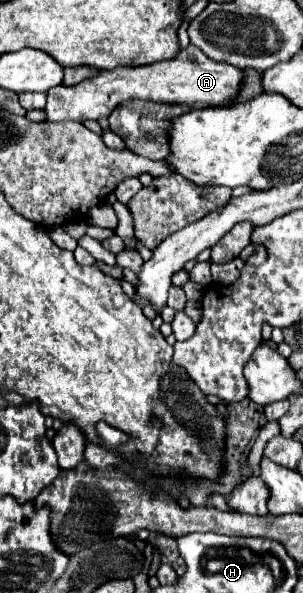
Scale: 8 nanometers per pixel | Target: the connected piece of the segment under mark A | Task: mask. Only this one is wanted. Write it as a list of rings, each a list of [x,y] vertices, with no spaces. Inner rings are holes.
[[[189,44],[183,48],[173,60],[155,62],[151,66],[135,66],[135,68],[113,68],[107,72],[99,72],[91,80],[83,80],[77,86],[55,86],[47,91],[45,112],[47,120],[99,120],[107,118],[115,106],[127,100],[151,100],[163,104],[185,104],[189,108],[223,108],[231,106],[241,92],[241,84],[245,82],[245,72],[223,62],[209,60],[199,48]]]

